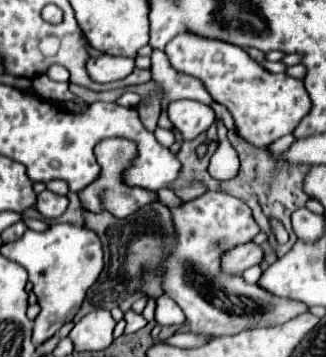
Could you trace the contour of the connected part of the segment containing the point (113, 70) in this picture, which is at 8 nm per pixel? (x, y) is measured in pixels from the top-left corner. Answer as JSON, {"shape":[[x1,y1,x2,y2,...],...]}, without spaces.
{"shape":[[90,56,86,60,86,70,94,82,114,82,126,78,134,70,134,60,116,56]]}

